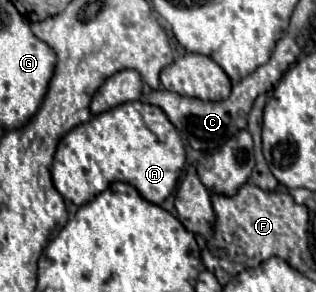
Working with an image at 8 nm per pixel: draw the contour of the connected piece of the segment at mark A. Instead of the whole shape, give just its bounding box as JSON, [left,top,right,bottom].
[51,102,186,206]

